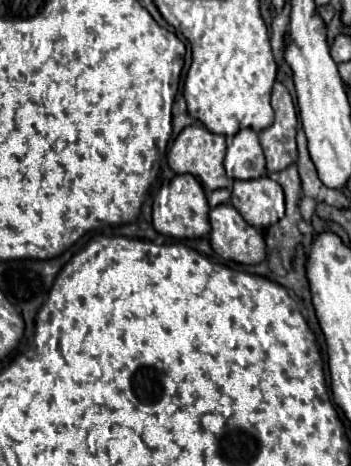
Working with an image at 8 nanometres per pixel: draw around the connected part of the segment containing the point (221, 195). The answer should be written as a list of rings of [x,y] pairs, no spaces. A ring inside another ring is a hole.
[[[227,188],[213,190],[213,194],[208,197],[208,204],[210,208],[215,208],[215,206],[219,206],[219,204],[225,204],[225,202],[229,202],[229,198],[231,198],[231,192],[229,192]]]

